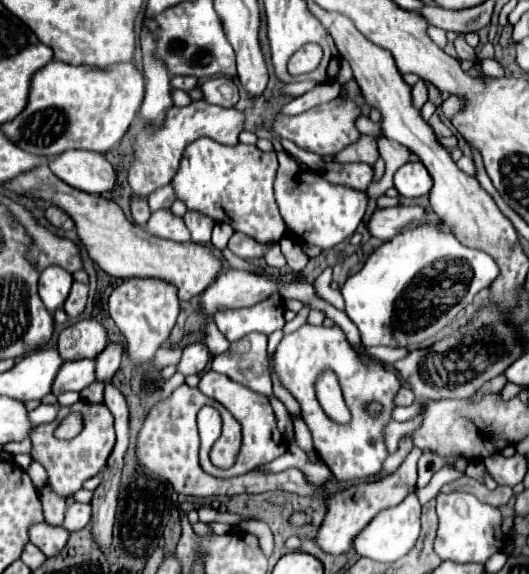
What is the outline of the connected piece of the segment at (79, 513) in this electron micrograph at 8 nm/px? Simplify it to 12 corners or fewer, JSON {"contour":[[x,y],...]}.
{"contour":[[75,503],[67,509],[63,525],[79,531],[91,521],[91,505]]}

